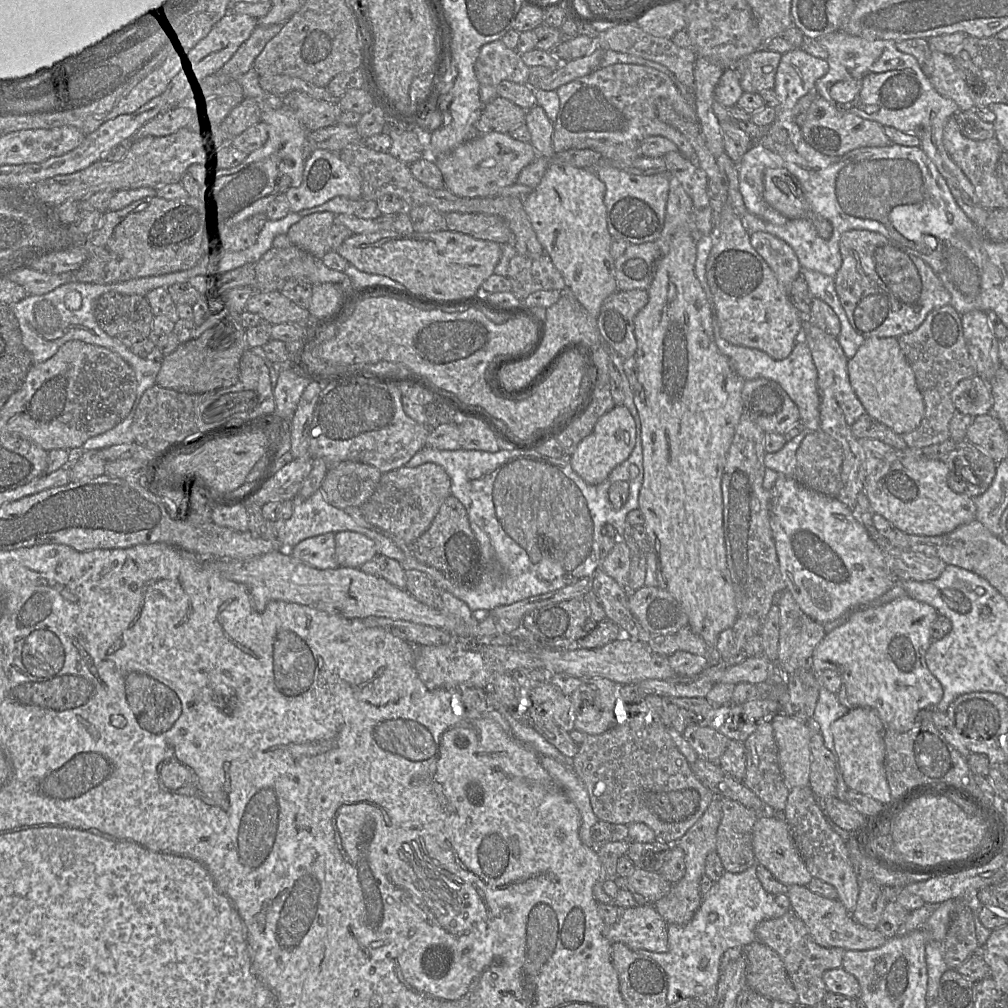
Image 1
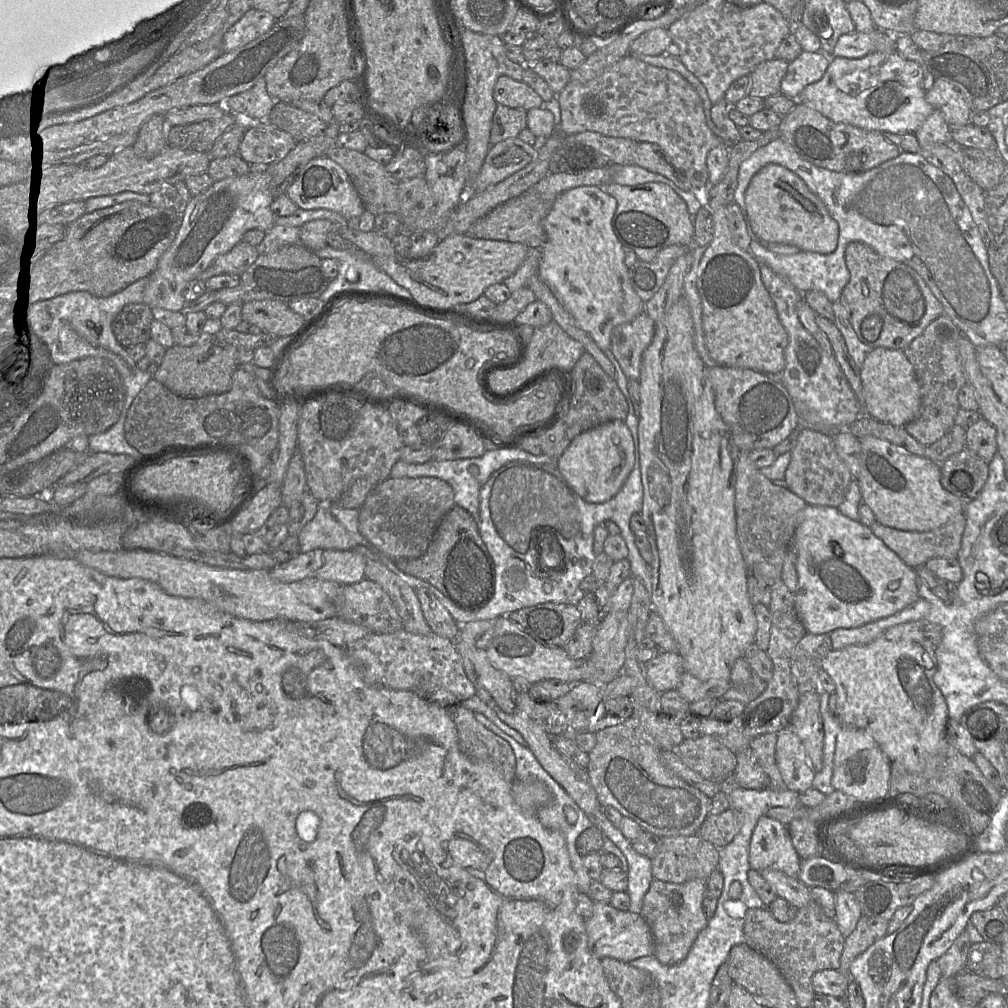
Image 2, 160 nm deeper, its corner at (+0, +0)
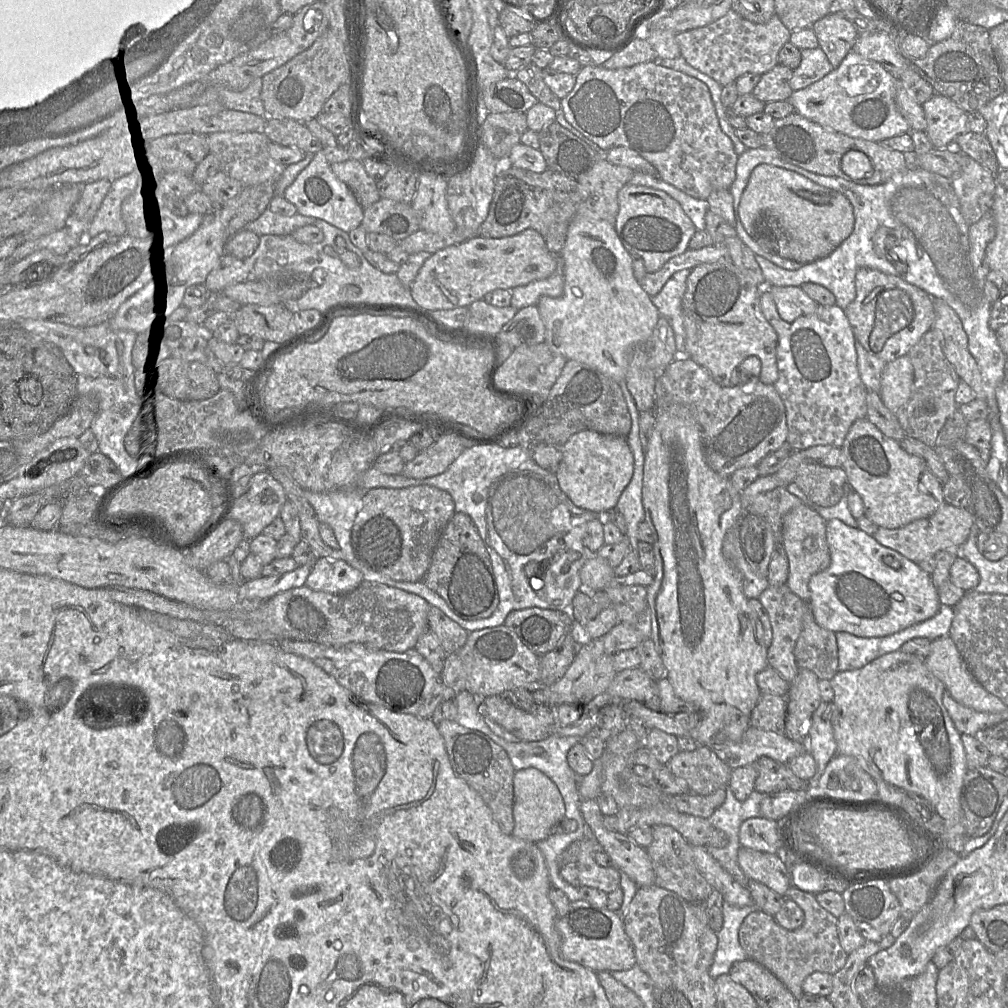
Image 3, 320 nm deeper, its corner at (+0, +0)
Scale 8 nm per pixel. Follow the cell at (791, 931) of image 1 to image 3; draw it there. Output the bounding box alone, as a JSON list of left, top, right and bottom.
[738,886,848,1000]

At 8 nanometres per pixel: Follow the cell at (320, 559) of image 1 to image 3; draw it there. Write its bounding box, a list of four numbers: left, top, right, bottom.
[239,565,312,601]

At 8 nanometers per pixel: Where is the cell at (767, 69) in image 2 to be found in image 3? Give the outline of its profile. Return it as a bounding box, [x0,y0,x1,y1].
[752,64,793,103]

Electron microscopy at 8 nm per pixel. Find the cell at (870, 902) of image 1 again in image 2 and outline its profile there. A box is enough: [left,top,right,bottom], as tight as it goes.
[838,915,878,974]

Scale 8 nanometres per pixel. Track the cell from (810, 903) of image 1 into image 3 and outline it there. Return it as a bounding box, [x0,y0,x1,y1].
[738,846,791,896]

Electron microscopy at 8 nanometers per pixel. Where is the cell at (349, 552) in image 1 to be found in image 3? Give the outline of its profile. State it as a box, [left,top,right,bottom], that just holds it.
[305,558,364,594]

